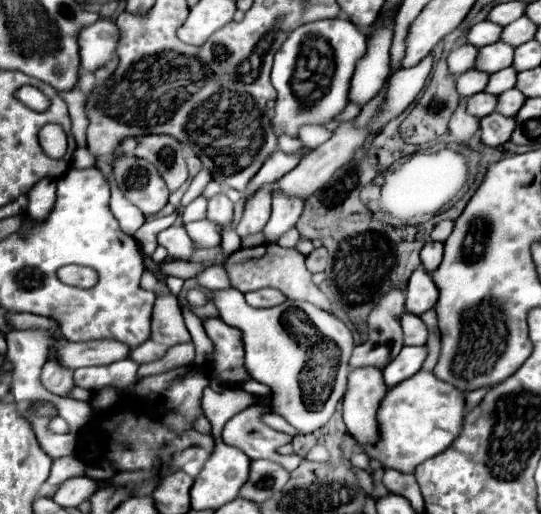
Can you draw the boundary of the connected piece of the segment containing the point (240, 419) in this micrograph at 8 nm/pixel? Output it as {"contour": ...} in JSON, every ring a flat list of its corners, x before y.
{"contour":[[258,398,256,404,248,406,246,410,238,412,232,420,226,422,222,430,222,438,226,444,240,448,248,454,250,460,274,460,284,464,284,468,296,466,292,456,280,456,276,454,276,448,282,444,288,444,292,438,288,434,282,434,278,430,272,430,266,426,260,416,268,414,270,408,264,404,264,398]]}

